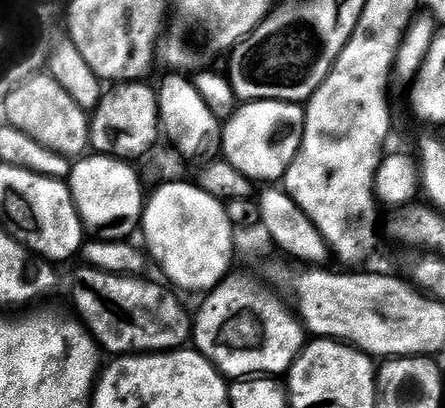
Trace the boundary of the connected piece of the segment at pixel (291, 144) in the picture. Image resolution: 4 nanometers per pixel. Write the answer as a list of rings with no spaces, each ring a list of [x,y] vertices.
[[[262,98],[257,103],[241,102],[223,124],[222,157],[247,179],[260,185],[272,185],[283,180],[302,145],[305,108],[299,103]]]

